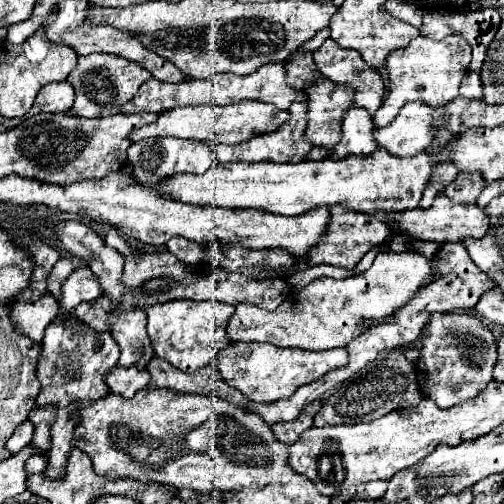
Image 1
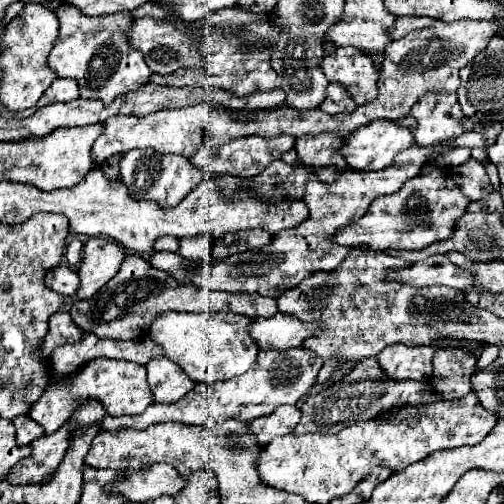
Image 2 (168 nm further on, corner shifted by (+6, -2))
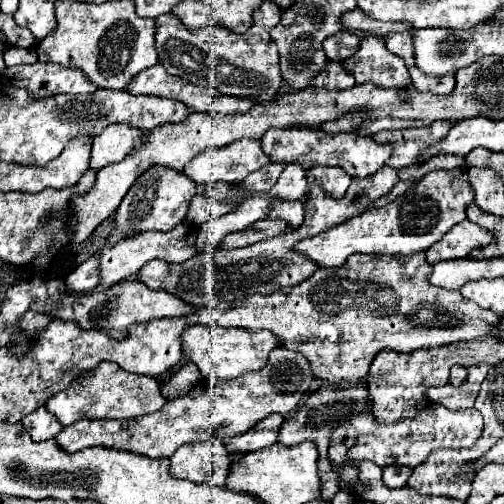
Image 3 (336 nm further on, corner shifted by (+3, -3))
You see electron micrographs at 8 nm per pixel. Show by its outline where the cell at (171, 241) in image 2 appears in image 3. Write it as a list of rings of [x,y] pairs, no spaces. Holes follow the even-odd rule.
[[[182,222],[182,224],[178,224],[176,228],[172,228],[168,232],[144,232],[136,238],[124,238],[114,246],[104,244],[96,252],[98,262],[100,262],[98,264],[98,268],[100,268],[100,286],[110,288],[112,284],[120,282],[120,280],[126,280],[126,278],[138,274],[140,268],[146,262],[154,260],[154,258],[160,258],[160,260],[166,260],[166,262],[176,262],[176,264],[192,258],[196,254],[196,246],[194,246],[196,244],[196,230],[198,228],[194,224]]]

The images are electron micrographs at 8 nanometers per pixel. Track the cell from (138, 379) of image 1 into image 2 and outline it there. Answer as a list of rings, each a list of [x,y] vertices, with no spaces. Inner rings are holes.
[[[99,357],[99,359],[93,359],[87,365],[83,365],[83,369],[79,369],[75,375],[65,375],[65,377],[51,381],[51,385],[39,397],[39,401],[31,405],[29,417],[33,421],[37,421],[45,429],[45,433],[53,433],[63,423],[69,421],[69,417],[81,407],[81,403],[85,403],[89,399],[103,403],[103,407],[109,415],[121,417],[121,415],[143,413],[153,403],[151,397],[153,395],[151,395],[143,365],[131,363],[131,361],[117,361],[117,359]]]

